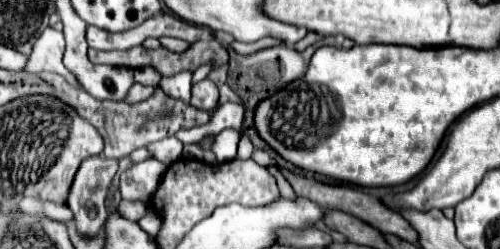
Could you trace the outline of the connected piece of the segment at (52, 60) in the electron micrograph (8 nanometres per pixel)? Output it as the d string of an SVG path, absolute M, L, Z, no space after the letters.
M47 27L47 29L41 33L41 37L37 39L37 43L33 45L33 51L31 51L31 57L29 57L29 63L27 63L25 71L29 71L29 73L53 71L53 73L63 75L69 85L81 89L81 87L75 83L75 77L63 67L63 61L61 61L63 51L65 51L63 33L51 29L51 27Z

